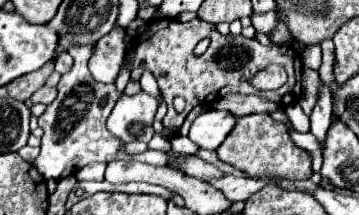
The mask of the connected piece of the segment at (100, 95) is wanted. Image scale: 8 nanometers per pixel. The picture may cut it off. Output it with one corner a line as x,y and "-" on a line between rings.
74,46
68,52
74,58
74,66
68,74
64,74
60,78
56,100
52,104
48,104
46,112
38,118
38,126
44,130
44,136
42,136
40,156
34,162
36,170
40,170
40,174
46,180
50,180
50,178
60,180
60,178
66,178
66,176
78,172
80,168
84,168
92,162
108,164
114,160
134,158
134,160
154,164
154,166
172,166
172,158
166,152
146,150
146,152
134,154
134,156
120,152
122,142
118,138
114,138
106,128
106,118
110,116
110,112
118,100
116,86
96,82
92,78
92,74
88,72
86,60
90,58
92,46

